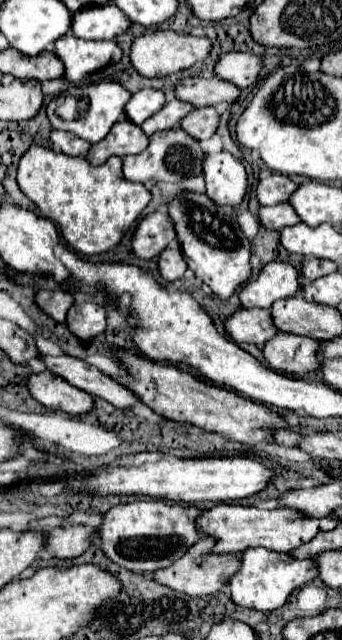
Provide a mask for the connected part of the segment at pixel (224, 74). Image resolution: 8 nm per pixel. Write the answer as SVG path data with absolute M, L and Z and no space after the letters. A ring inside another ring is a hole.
M228 52L216 64L216 74L238 88L250 88L258 82L262 58L248 52Z

